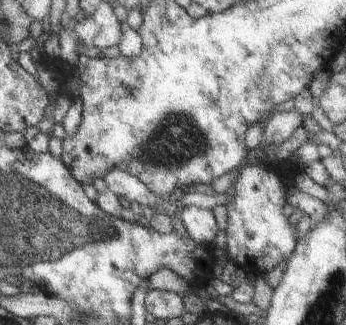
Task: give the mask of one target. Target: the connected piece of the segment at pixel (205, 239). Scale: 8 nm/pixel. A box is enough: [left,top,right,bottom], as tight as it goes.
[178,205,216,248]

